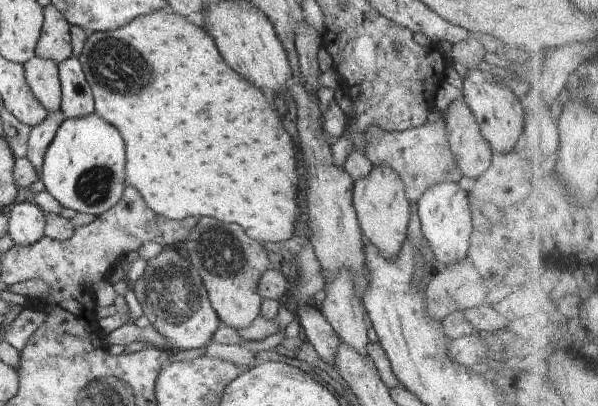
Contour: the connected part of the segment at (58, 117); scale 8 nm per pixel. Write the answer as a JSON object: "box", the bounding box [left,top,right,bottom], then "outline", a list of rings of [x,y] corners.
{"box":[26,110,65,176],"outline":[[[61,110],[49,112],[43,122],[39,122],[30,130],[26,157],[35,166],[37,176],[42,174],[45,153],[51,142],[53,142],[55,133],[63,120],[65,120],[65,116],[63,116]]]}

